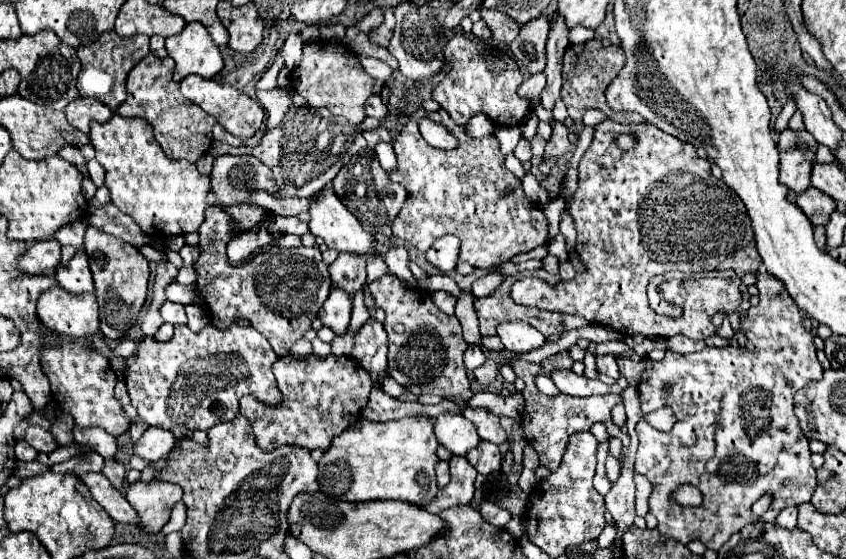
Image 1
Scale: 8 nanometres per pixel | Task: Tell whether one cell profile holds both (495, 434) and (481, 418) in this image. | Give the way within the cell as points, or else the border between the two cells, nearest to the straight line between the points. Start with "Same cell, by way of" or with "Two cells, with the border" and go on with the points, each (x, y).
Same cell, by way of (491, 425)

